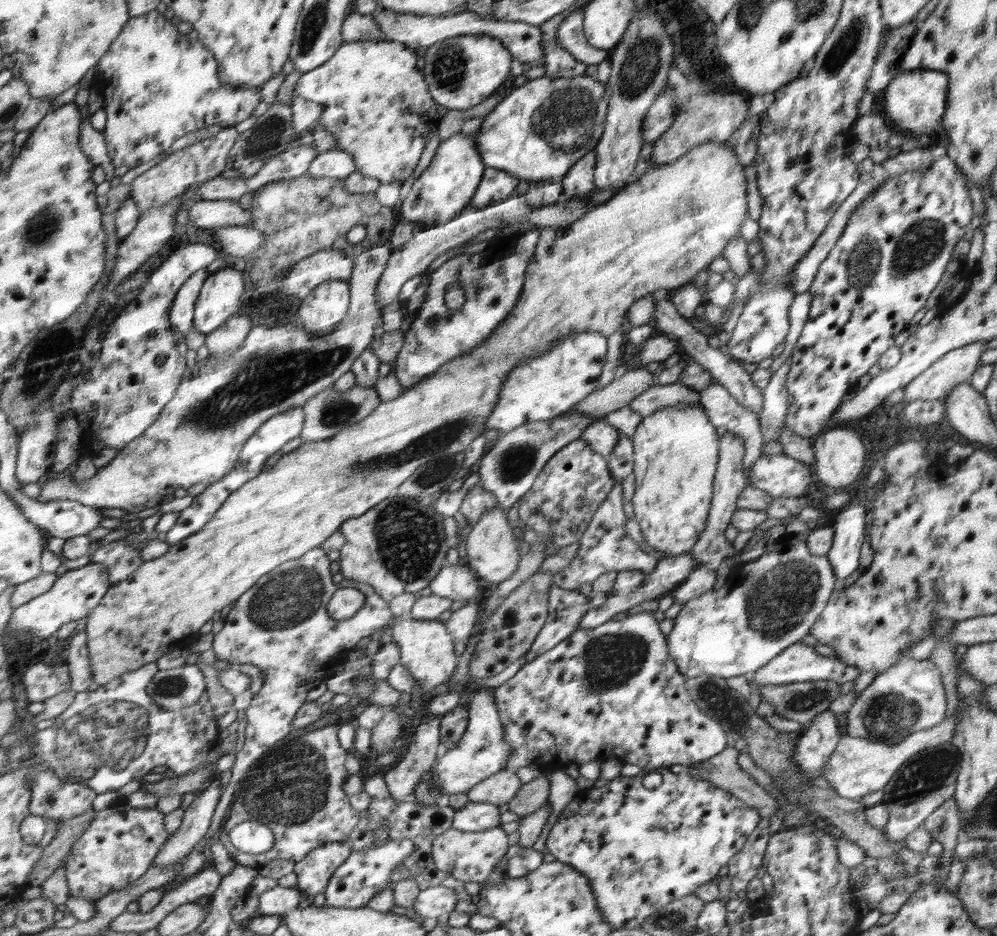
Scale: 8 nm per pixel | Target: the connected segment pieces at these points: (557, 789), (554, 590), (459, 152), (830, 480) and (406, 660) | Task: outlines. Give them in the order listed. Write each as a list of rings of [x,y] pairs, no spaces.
[[[554,771],[550,773],[548,780],[551,781],[551,792],[550,799],[547,803],[551,804],[550,810],[552,810],[552,812],[544,828],[542,828],[542,834],[540,834],[538,840],[536,840],[534,846],[532,846],[534,850],[540,852],[545,848],[546,839],[552,826],[556,823],[558,816],[560,816],[564,808],[566,808],[579,793],[575,780],[569,775],[566,775],[564,771]]]
[[[552,582],[547,619],[524,660],[531,662],[566,640],[578,628],[580,619],[590,610],[588,599],[578,590],[566,591]]]
[[[460,132],[440,142],[427,170],[412,184],[411,191],[400,206],[400,214],[406,221],[417,223],[419,227],[434,227],[450,222],[470,207],[469,202],[482,181],[486,167],[472,139],[472,136]]]
[[[834,426],[812,442],[816,456],[813,471],[824,486],[848,486],[856,480],[864,466],[864,444],[858,432]]]
[[[410,616],[396,622],[390,630],[392,641],[398,643],[400,647],[399,664],[407,666],[411,672],[411,677],[416,680],[416,686],[422,692],[437,693],[448,680],[448,676],[454,671],[456,666],[456,656],[454,656],[454,642],[452,636],[446,630],[446,624],[437,620],[414,620]]]

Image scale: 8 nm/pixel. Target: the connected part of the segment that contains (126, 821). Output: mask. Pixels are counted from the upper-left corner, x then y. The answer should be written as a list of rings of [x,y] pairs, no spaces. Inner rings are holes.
[[[123,802],[104,811],[95,811],[94,822],[67,856],[71,896],[97,902],[111,892],[135,884],[154,867],[170,836],[166,830],[166,814],[156,807],[137,810]]]

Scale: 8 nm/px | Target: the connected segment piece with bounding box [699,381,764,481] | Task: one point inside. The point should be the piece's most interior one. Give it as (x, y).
(723, 409)

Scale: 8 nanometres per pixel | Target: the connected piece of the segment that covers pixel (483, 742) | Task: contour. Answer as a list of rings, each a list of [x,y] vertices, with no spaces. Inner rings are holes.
[[[474,690],[468,696],[470,702],[468,708],[467,732],[464,732],[460,743],[450,748],[442,757],[438,757],[435,766],[431,768],[434,774],[434,786],[442,794],[466,793],[472,787],[476,787],[489,776],[507,768],[508,755],[512,748],[508,748],[508,740],[504,740],[503,722],[499,720],[499,709],[494,704],[494,698],[488,690]]]

